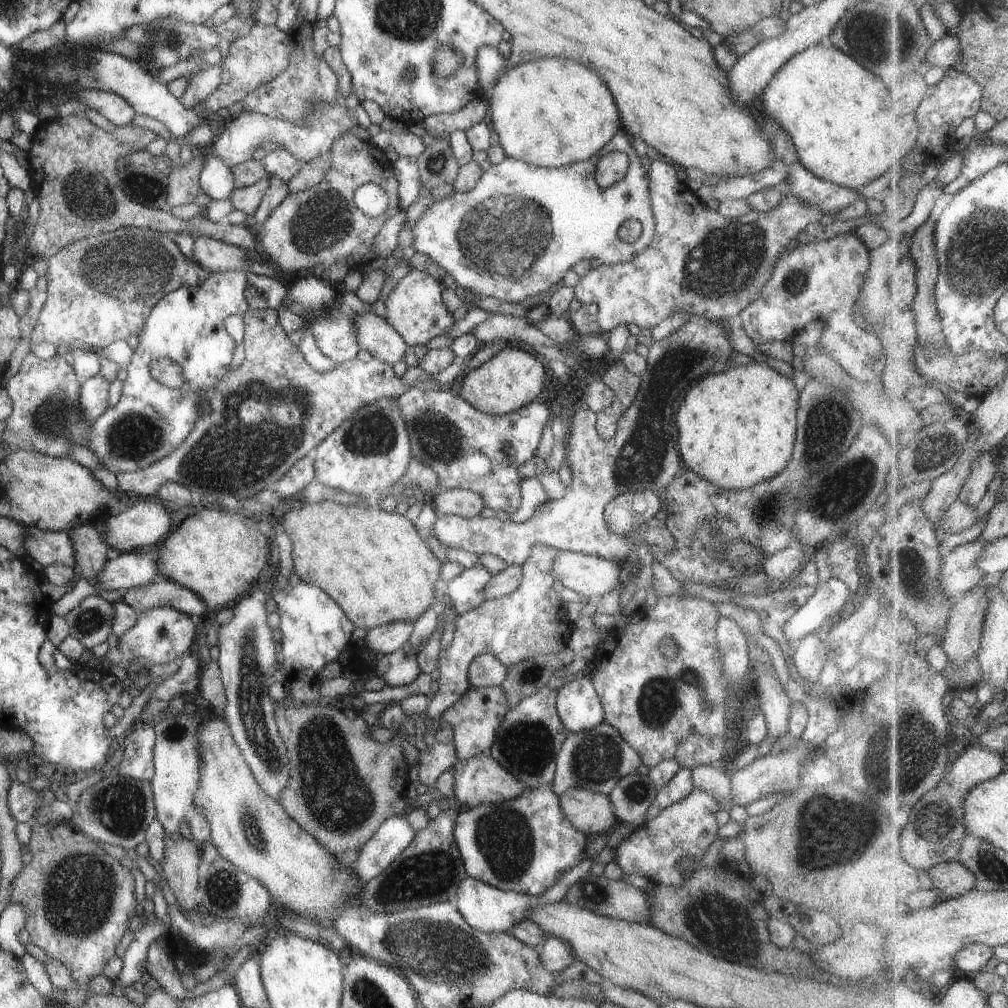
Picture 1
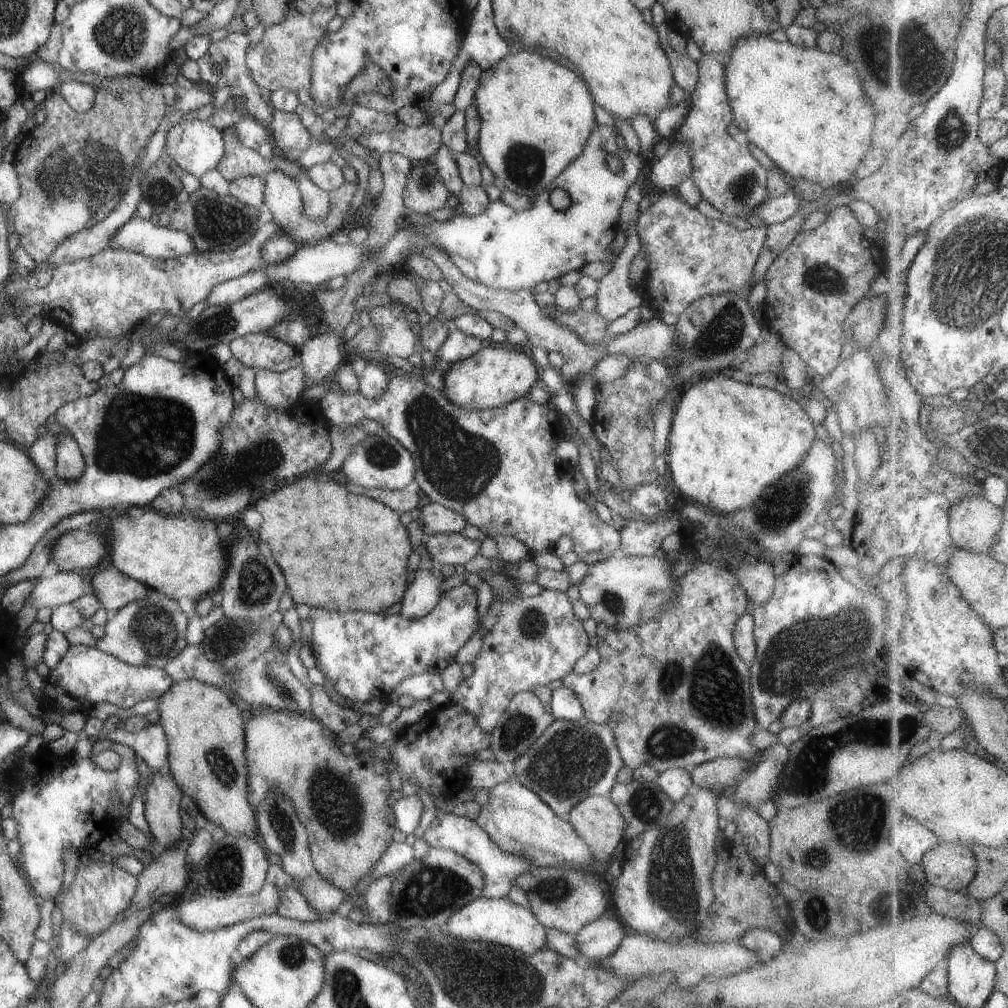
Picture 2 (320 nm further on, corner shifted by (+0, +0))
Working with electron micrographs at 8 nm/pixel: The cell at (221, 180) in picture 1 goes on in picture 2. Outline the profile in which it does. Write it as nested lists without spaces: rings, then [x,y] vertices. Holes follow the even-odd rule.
[[[178,118],[169,124],[165,134],[164,149],[175,166],[198,178],[219,162],[223,152],[223,135],[221,130],[215,129],[208,120]]]

